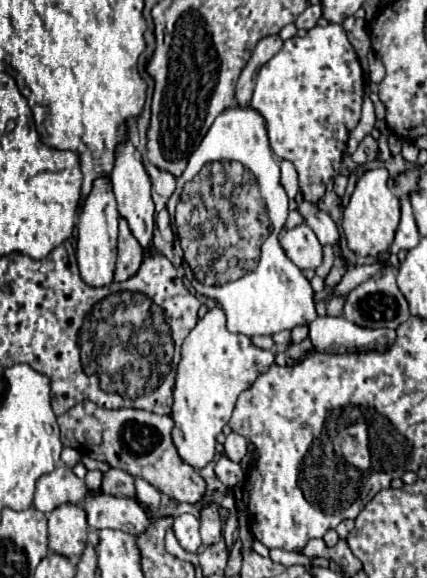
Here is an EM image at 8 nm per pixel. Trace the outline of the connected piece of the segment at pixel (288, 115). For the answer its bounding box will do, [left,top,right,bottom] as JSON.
[252,24,364,202]

